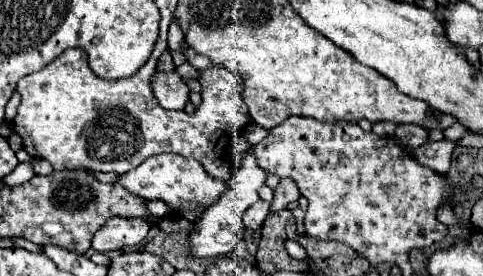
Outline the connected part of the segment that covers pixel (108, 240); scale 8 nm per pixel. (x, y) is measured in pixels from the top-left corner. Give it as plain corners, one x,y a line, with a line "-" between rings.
110,217
92,237
92,249
104,253
104,251
114,251
114,249
124,249
142,243
142,239
148,235
152,229
152,223
140,217
132,219
120,219
120,217

